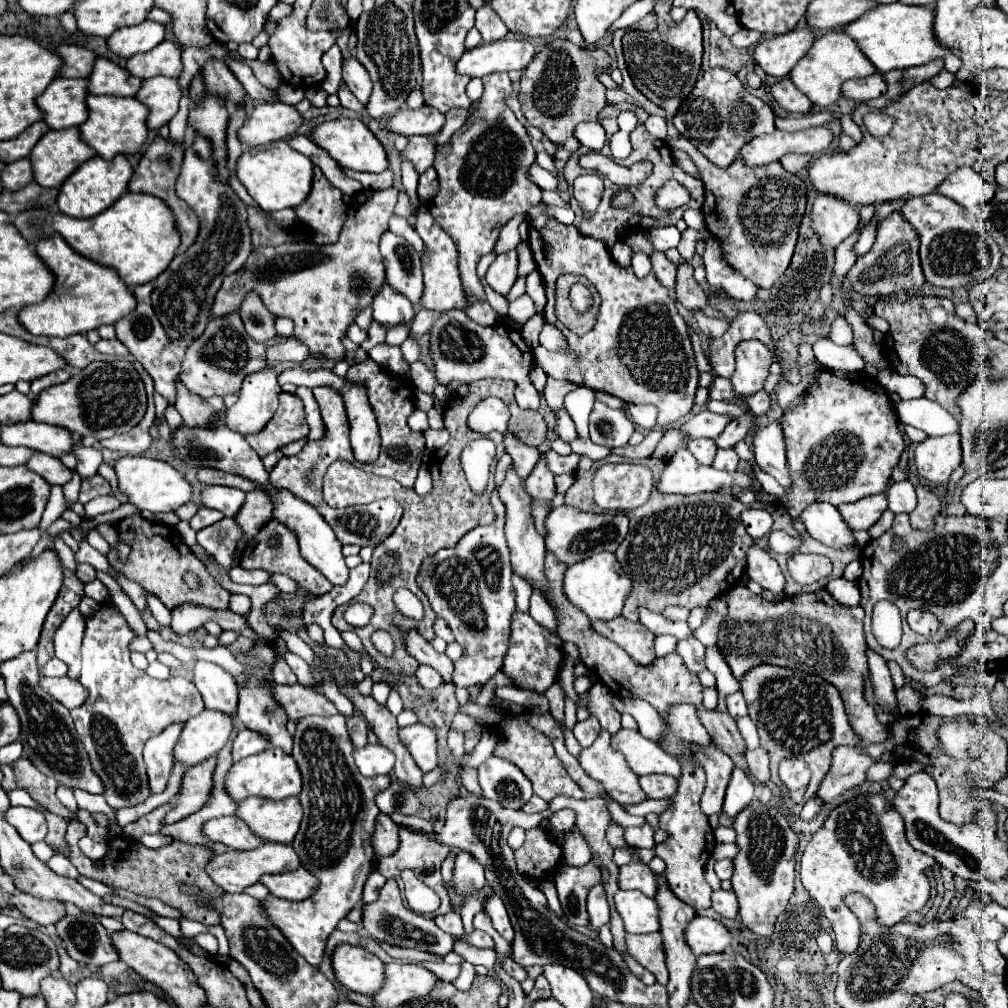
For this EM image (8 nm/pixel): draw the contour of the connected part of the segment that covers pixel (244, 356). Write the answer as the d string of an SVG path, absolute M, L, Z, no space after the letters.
M230 314L208 322L204 334L186 348L180 380L192 394L208 400L212 396L226 396L238 392L240 384L244 382L244 376L260 372L264 368L266 358L262 344L256 344L252 338L246 336L244 324L238 314Z

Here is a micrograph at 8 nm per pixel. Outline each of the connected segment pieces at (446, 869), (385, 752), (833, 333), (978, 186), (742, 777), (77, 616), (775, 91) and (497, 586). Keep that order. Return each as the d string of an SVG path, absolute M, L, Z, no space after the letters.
M451 851L441 866L441 873L443 876L444 887L446 890L451 888L451 878L453 875L456 855L457 854L455 851Z
M366 744L364 748L354 750L354 760L364 776L378 776L392 772L396 756L382 744Z
M836 316L836 320L832 322L832 330L830 330L830 340L836 344L850 344L854 338L852 334L852 326L848 324L846 316Z
M964 166L952 172L934 192L940 192L942 196L956 200L964 208L976 208L980 204L986 204L994 196L996 188L982 180L974 168Z
M734 768L730 782L728 782L728 788L726 788L724 812L730 818L734 818L754 796L756 796L754 784L748 780L748 776L740 768Z
M74 608L68 618L62 622L62 626L56 630L54 636L54 648L56 658L68 664L68 676L78 678L80 676L80 654L78 654L78 640L84 630L84 614Z
M782 78L772 86L772 96L774 100L788 112L800 112L806 114L812 108L812 102L792 84L790 78Z
M504 454L498 460L498 468L495 471L496 488L490 502L496 510L496 520L488 526L478 526L470 530L454 548L438 550L434 556L426 558L420 568L418 576L420 588L428 596L434 612L440 618L444 618L452 628L456 642L460 642L464 648L462 658L454 662L452 682L455 686L468 688L474 684L488 682L502 668L502 658L508 650L510 618L514 612L516 594L512 586L510 550L504 536L504 504L498 496L497 487L502 484L504 472L508 472L511 464L511 457Z

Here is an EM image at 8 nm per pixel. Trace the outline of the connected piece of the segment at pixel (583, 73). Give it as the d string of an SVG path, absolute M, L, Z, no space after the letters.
M562 38L550 42L536 54L522 74L518 100L522 104L524 116L556 146L564 144L564 140L574 134L580 122L596 120L598 112L606 106L606 88L596 78L596 74L606 66L610 66L610 58L600 48L578 48L570 40Z

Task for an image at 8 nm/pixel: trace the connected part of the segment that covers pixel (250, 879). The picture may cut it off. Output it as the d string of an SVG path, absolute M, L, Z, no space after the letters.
M262 844L254 850L248 852L240 852L240 850L230 850L226 854L214 856L208 864L208 876L226 892L230 894L238 894L242 892L246 886L256 884L264 874L280 874L280 872L292 872L300 868L300 858L296 856L294 848L290 844Z

